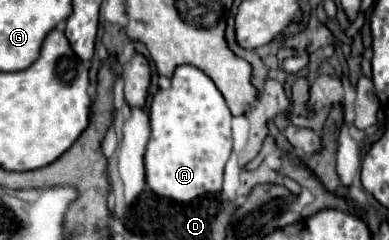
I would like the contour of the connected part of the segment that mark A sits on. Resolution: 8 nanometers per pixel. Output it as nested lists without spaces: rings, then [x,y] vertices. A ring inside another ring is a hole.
[[[192,65],[176,67],[170,89],[158,89],[150,103],[150,141],[146,149],[146,187],[160,197],[168,197],[178,203],[188,203],[204,193],[218,193],[222,189],[224,165],[232,153],[232,131],[230,131],[232,113],[214,85],[214,81]]]

